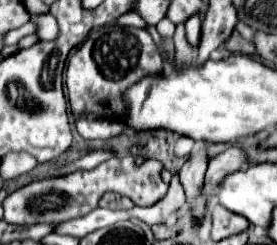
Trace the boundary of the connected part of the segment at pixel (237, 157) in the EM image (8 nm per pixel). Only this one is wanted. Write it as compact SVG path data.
M229 147L227 151L211 157L209 165L207 165L207 177L205 177L205 195L214 193L221 185L225 175L229 175L241 167L247 167L249 163L251 163L249 155L237 147Z

